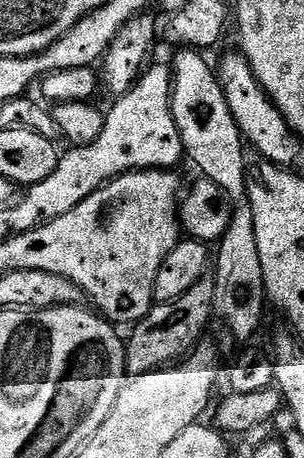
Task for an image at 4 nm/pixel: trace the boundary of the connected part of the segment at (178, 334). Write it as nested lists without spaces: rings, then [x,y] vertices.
[[[203,277],[176,301],[159,303],[150,308],[147,315],[133,328],[125,340],[126,370],[131,376],[158,371],[162,367],[177,364],[203,338],[202,335],[214,315],[214,281]]]

